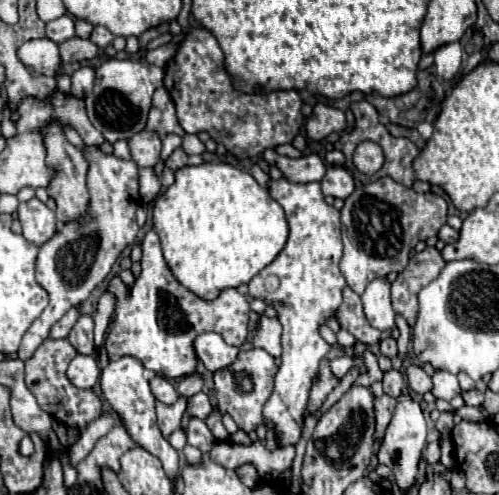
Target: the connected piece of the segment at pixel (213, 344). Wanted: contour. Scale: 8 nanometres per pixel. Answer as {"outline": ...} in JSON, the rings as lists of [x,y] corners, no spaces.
{"outline":[[[205,332],[195,338],[195,352],[197,358],[205,364],[209,372],[217,372],[221,368],[227,368],[235,362],[235,356],[239,354],[239,348],[225,344],[221,334]]]}

